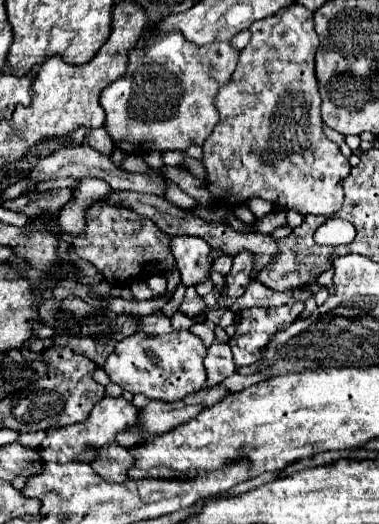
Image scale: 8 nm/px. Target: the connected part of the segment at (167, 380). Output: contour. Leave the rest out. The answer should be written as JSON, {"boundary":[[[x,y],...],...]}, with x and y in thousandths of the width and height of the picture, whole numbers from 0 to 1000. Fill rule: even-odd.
{"boundary":[[[412,594],[412,597],[385,601],[385,605],[364,605],[364,601],[348,601],[348,605],[364,609],[364,632],[359,632],[354,639],[343,639],[343,643],[327,643],[327,647],[301,662],[301,670],[290,674],[290,685],[285,685],[280,697],[274,697],[274,708],[290,716],[290,723],[296,723],[306,735],[317,735],[327,746],[343,746],[343,750],[375,750],[375,754],[385,754],[385,758],[396,758],[396,761],[427,761],[427,765],[470,765],[470,761],[485,761],[491,754],[501,754],[501,750],[512,750],[512,746],[522,746],[522,742],[533,742],[533,739],[544,735],[538,681],[544,681],[549,662],[538,658],[538,651],[533,651],[528,643],[517,643],[512,635],[501,635],[501,632],[491,632],[491,628],[459,628],[449,605],[438,605],[427,594]]]}

